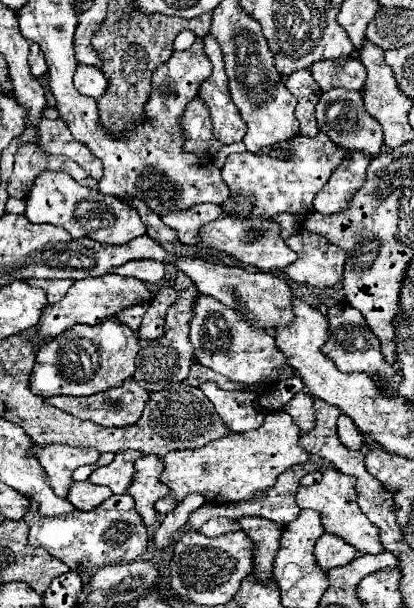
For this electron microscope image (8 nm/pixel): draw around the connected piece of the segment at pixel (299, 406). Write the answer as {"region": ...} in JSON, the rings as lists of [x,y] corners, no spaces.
{"region":[[[298,392],[298,394],[294,394],[294,398],[282,408],[282,412],[290,414],[290,416],[294,418],[294,422],[300,424],[300,436],[306,434],[306,432],[310,432],[310,430],[314,428],[316,418],[314,418],[314,408],[312,408],[312,404],[314,404],[314,398],[312,398],[308,392]]]}

